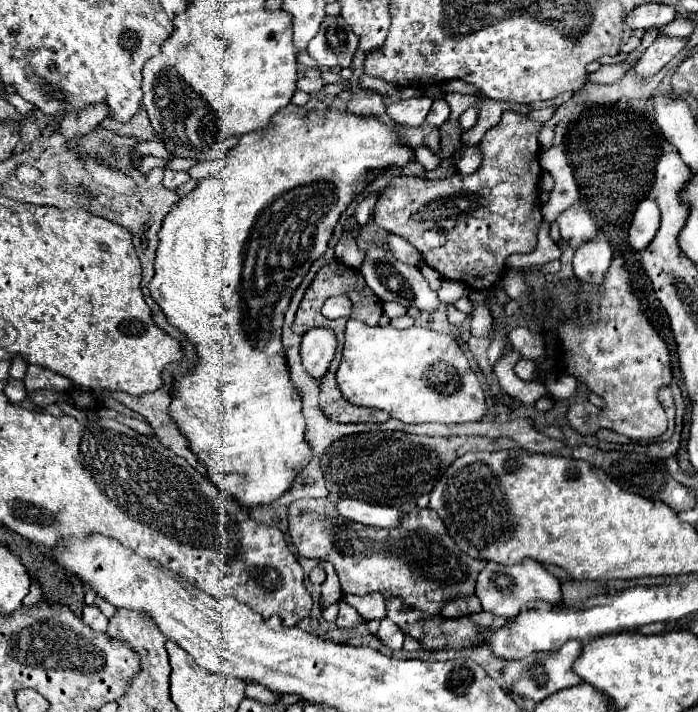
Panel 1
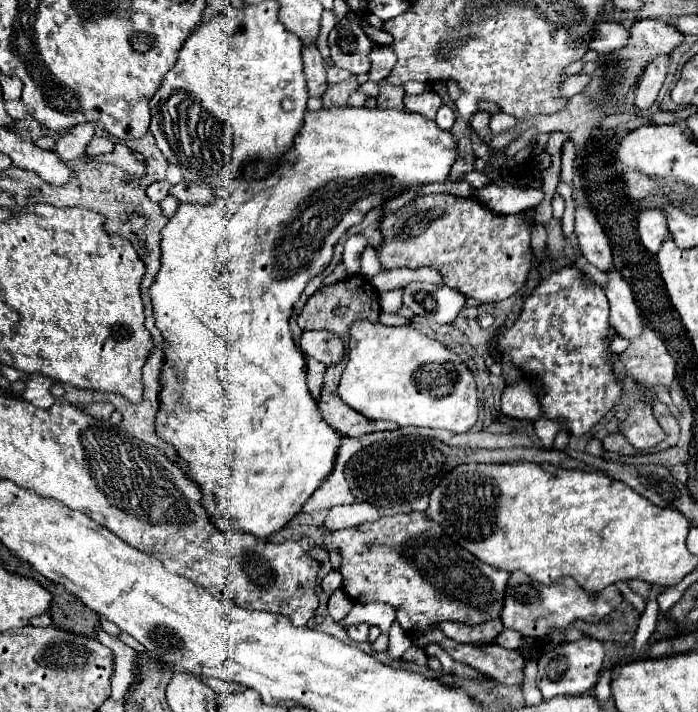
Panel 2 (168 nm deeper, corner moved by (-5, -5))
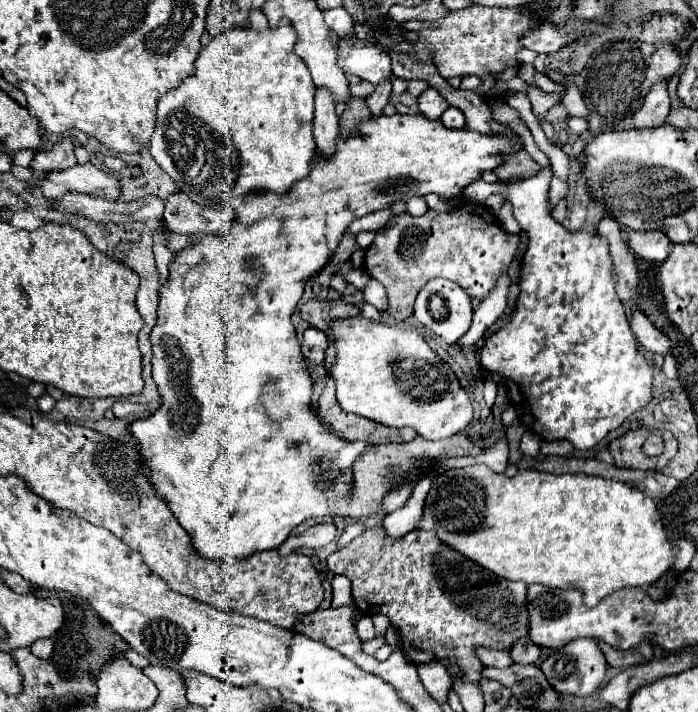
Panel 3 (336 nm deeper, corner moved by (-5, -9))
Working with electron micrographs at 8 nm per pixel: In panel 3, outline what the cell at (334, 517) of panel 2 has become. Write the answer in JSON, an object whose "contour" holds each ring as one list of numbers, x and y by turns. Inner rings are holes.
{"contour":[[325,522,325,524,315,524,311,528,307,528,301,534,291,534,281,546,279,546,279,554,287,556,291,552,295,552,297,548,309,546,309,548,317,548,317,546,327,546,329,542,333,542,335,538,335,524,333,522]]}

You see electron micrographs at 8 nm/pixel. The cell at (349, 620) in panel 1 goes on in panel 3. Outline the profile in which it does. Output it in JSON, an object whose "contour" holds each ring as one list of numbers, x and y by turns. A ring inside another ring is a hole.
{"contour":[[363,616,363,618,359,620,359,626,357,626,357,634,359,634,359,638,361,638,363,642,365,642,365,640,371,640,371,638,375,638,375,636,377,636,377,632,375,632,375,626,373,626,371,618]]}

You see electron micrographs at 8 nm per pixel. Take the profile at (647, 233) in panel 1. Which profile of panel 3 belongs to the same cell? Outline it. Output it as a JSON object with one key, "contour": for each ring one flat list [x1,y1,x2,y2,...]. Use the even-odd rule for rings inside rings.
{"contour":[[649,230,649,232,631,232,629,236,629,246,633,248,633,252,647,260,647,262,655,262,655,264,663,264,671,252,671,240,659,232,659,230]]}

